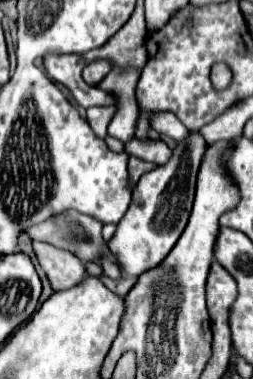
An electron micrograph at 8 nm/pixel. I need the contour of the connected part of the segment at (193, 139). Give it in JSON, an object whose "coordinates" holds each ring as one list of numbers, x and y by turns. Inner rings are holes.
{"coordinates":[[200,130,188,132,188,138,184,138,184,142,176,142,176,146,172,148,172,156,166,164,154,168,152,172,144,174,138,180,132,192,130,208,120,220,116,234,108,242,110,252,120,262,124,274,140,276,148,268,154,268,156,264,160,264,160,260,166,258,166,254,178,242,190,218,194,190,196,190,196,176,206,146,208,144,204,142,204,138,200,138]]}

